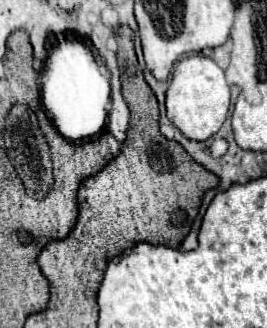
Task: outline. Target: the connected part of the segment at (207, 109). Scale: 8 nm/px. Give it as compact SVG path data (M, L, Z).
M205 49L201 53L183 55L175 61L169 78L159 81L167 89L167 117L169 121L193 141L207 141L215 135L229 115L231 93L229 83L225 79L223 69L209 57L213 49Z

